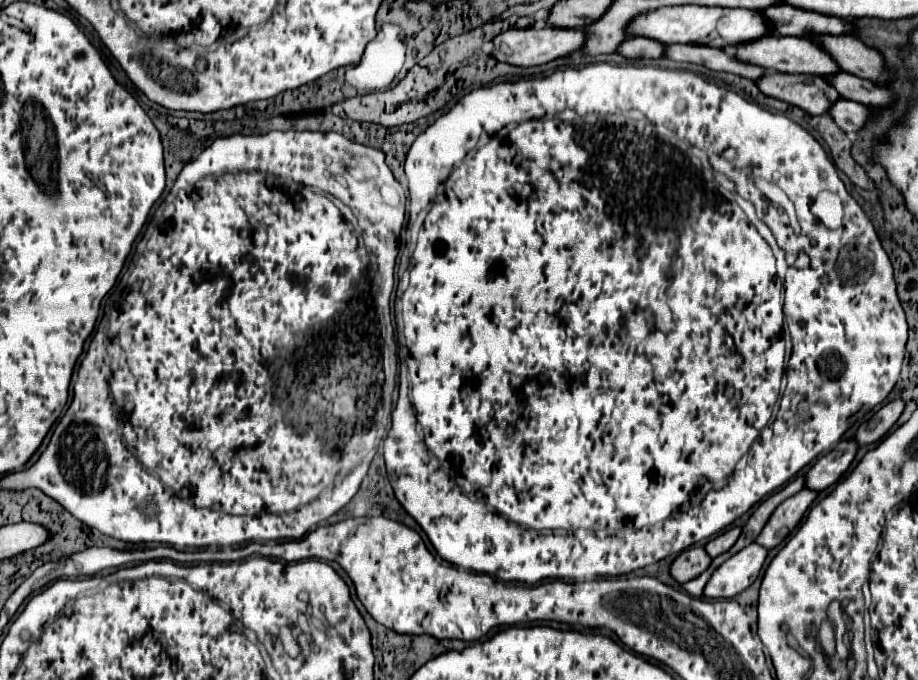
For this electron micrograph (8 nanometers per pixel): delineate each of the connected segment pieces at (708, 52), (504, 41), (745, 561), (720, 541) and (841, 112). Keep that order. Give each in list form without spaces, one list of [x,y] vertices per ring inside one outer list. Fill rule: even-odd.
[[[678,44],[678,46],[668,46],[666,56],[672,60],[678,60],[678,62],[694,62],[694,64],[702,64],[710,70],[738,74],[738,76],[744,76],[750,80],[760,80],[766,74],[766,68],[752,66],[752,64],[738,60],[734,50],[714,50],[710,46],[682,46],[682,44]]]
[[[510,28],[506,32],[502,32],[500,36],[494,38],[494,58],[498,58],[500,62],[508,62],[514,66],[538,66],[538,64],[546,64],[552,62],[556,58],[568,56],[572,52],[582,50],[582,46],[586,44],[586,32],[584,30],[574,30],[574,28]]]
[[[756,542],[734,554],[730,560],[726,560],[710,578],[706,584],[704,596],[706,598],[734,598],[736,594],[744,592],[754,580],[758,578],[764,562],[766,562],[768,550]]]
[[[730,528],[730,530],[726,530],[726,532],[722,532],[720,536],[716,536],[716,538],[712,538],[708,544],[706,544],[706,550],[708,550],[708,554],[712,556],[712,558],[716,558],[716,556],[720,556],[722,552],[728,552],[732,546],[734,546],[734,542],[738,540],[738,536],[742,534],[742,528]]]
[[[840,98],[830,108],[828,114],[834,118],[834,122],[844,132],[860,132],[868,124],[868,120],[872,118],[872,112],[866,106],[862,106],[858,102],[852,102],[852,100],[844,100],[844,98]]]

